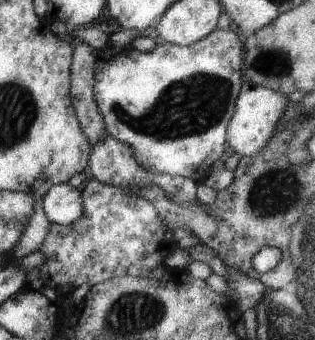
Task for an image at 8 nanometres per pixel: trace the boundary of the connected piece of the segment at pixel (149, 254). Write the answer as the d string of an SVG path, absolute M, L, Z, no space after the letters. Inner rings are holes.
M90 177L81 186L81 200L84 215L67 226L50 224L48 235L39 249L45 256L45 262L39 267L41 274L38 279L60 303L68 300L74 290L82 285L94 287L100 282L118 276L146 278L156 267L165 266L164 257L178 248L173 238L173 231L164 225L156 206L146 198L137 196L129 187L103 184Z

